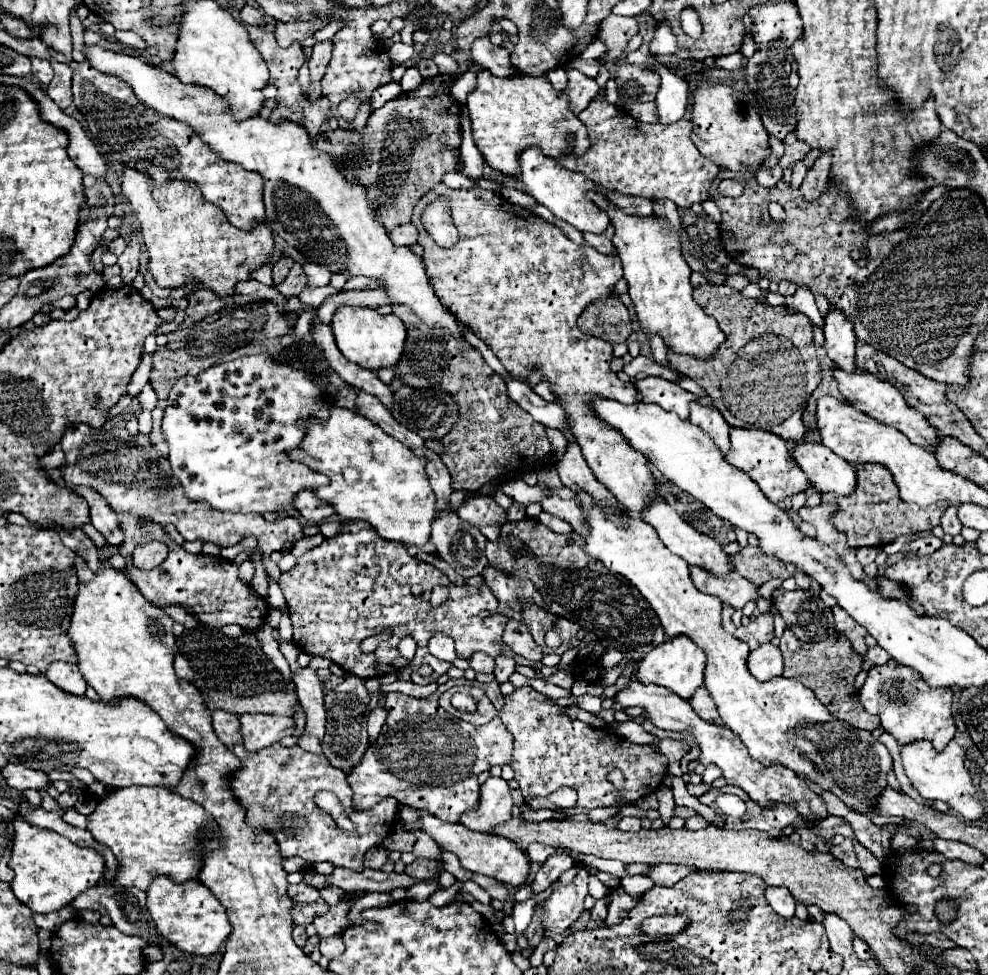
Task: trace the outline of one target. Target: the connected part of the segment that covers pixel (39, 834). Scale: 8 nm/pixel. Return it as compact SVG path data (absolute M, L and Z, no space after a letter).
M15 820L15 840L9 866L15 872L13 894L35 914L49 914L69 906L81 892L97 886L105 874L105 860L91 848L79 848L53 830Z

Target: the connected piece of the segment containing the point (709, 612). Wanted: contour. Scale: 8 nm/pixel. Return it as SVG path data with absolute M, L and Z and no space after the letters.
M577 490L577 502L589 530L587 536L583 536L583 550L603 562L611 572L621 574L641 592L659 616L669 638L685 634L707 654L705 688L717 704L723 726L739 736L749 754L761 764L779 762L795 774L811 778L823 790L833 792L849 808L871 814L871 802L875 802L879 790L887 786L887 770L891 768L889 750L875 740L871 732L835 720L801 682L785 676L775 676L769 682L753 678L747 668L747 642L725 634L719 598L695 590L687 562L671 554L663 542L659 542L655 530L651 530L647 522L641 522L639 516L625 512L619 522L613 522L585 490Z

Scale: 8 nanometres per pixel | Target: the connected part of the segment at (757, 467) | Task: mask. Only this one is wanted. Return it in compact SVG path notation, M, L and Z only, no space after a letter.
M731 428L731 450L725 460L735 468L741 468L751 476L751 480L761 488L761 492L775 504L787 496L803 492L809 488L807 476L801 472L797 462L791 458L783 438L767 430L749 430L749 428Z

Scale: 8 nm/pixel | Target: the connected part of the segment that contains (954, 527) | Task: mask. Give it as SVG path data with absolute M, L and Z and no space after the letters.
M949 506L945 512L943 512L943 518L941 518L941 528L945 534L951 534L951 536L957 536L961 532L961 522L955 514L955 506Z

